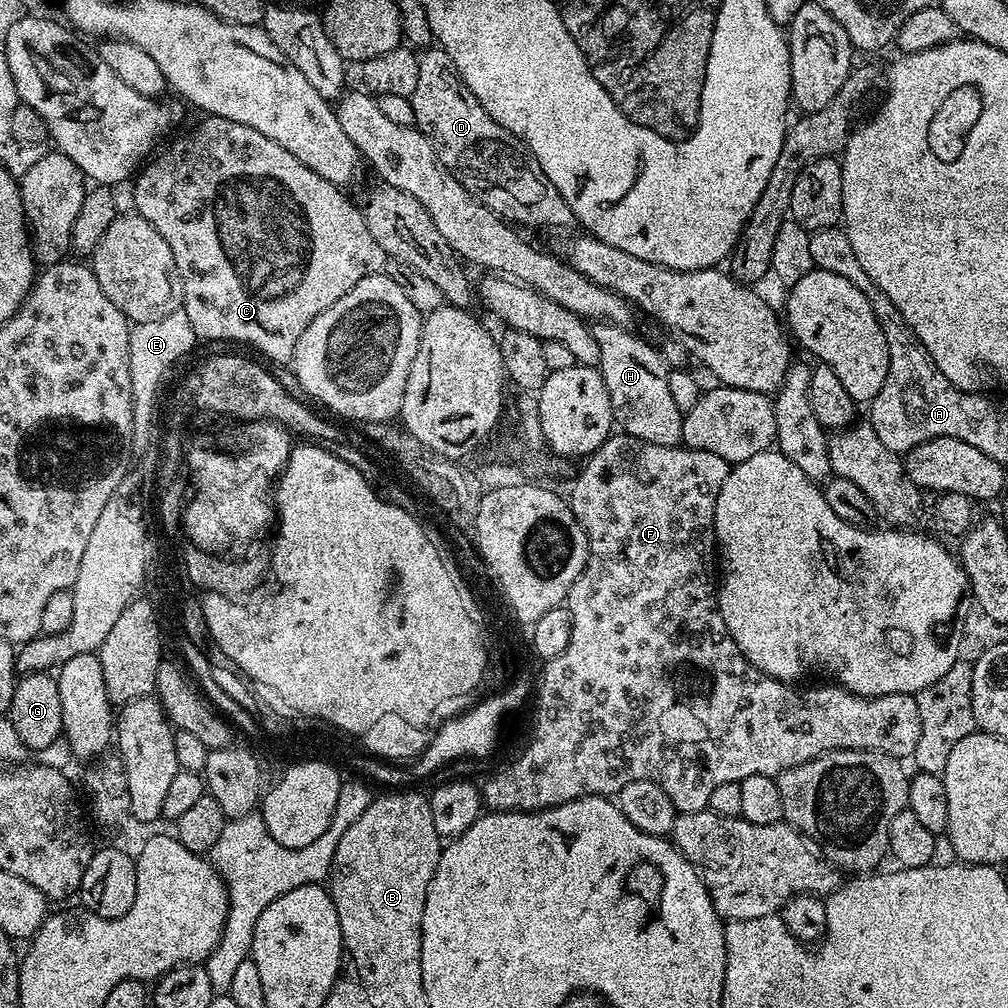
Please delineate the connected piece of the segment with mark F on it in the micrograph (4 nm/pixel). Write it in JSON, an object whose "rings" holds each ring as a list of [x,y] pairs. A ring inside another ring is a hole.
{"rings":[[[613,434],[604,441],[598,451],[592,453],[583,461],[584,469],[576,476],[576,485],[572,488],[572,496],[570,495],[570,503],[573,514],[578,518],[578,522],[584,528],[584,533],[588,539],[588,561],[584,567],[584,573],[574,582],[574,586],[568,591],[568,599],[566,607],[572,616],[572,633],[570,634],[570,642],[566,646],[566,650],[562,650],[562,654],[558,654],[553,660],[547,661],[543,665],[544,673],[538,676],[538,687],[534,692],[534,701],[536,700],[536,721],[532,724],[533,740],[521,750],[520,756],[516,756],[509,762],[505,768],[500,768],[485,784],[482,784],[482,804],[485,809],[494,812],[541,812],[547,808],[553,808],[559,804],[565,804],[571,800],[578,798],[586,798],[587,796],[607,796],[615,797],[618,790],[622,790],[622,786],[626,786],[626,782],[638,782],[639,780],[649,780],[658,786],[662,786],[662,790],[666,790],[666,794],[670,794],[670,798],[674,802],[677,813],[682,812],[702,812],[705,811],[710,802],[710,793],[714,790],[714,786],[722,786],[722,782],[734,782],[739,784],[740,781],[750,778],[750,774],[762,774],[773,778],[779,777],[780,773],[790,770],[794,766],[802,766],[806,762],[810,762],[814,758],[823,756],[825,752],[835,752],[846,748],[859,748],[866,752],[886,752],[890,756],[897,758],[912,758],[915,754],[915,746],[918,744],[918,738],[922,734],[922,723],[918,714],[918,702],[915,695],[906,692],[895,692],[889,696],[856,696],[846,688],[833,686],[833,688],[820,688],[817,692],[800,693],[799,687],[793,686],[791,683],[783,680],[776,680],[772,676],[766,675],[762,670],[758,670],[750,661],[744,657],[743,652],[734,642],[734,638],[726,630],[726,622],[722,618],[718,607],[718,545],[716,543],[716,503],[718,502],[718,490],[722,486],[722,482],[728,476],[729,465],[722,458],[718,458],[718,454],[710,454],[703,452],[697,448],[685,448],[677,446],[654,446],[654,442],[642,442],[638,438],[627,434]]]}

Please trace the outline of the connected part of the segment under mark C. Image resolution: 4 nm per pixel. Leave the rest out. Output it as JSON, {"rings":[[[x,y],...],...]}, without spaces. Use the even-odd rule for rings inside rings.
{"rings":[[[205,115],[203,119],[197,128],[192,128],[185,136],[178,137],[161,156],[153,155],[139,169],[132,184],[132,202],[135,211],[139,212],[142,218],[146,218],[146,222],[150,222],[154,230],[162,234],[162,238],[166,238],[166,246],[170,246],[170,254],[174,254],[174,262],[178,266],[184,291],[182,311],[186,314],[186,318],[190,318],[190,326],[194,326],[197,337],[201,341],[237,340],[240,344],[249,344],[250,347],[257,348],[268,360],[288,364],[295,357],[298,338],[302,338],[302,330],[306,330],[306,326],[310,326],[310,322],[314,322],[314,318],[318,318],[322,310],[334,306],[334,302],[338,302],[342,294],[358,286],[362,278],[383,273],[386,259],[384,251],[382,246],[378,246],[378,242],[374,242],[364,221],[363,211],[357,205],[355,208],[340,193],[343,191],[337,185],[314,174],[310,166],[298,162],[298,158],[294,158],[290,150],[282,150],[278,142],[266,138],[266,134],[258,134],[258,130],[250,126],[242,126],[242,122],[230,122],[230,118],[209,115]]]}

